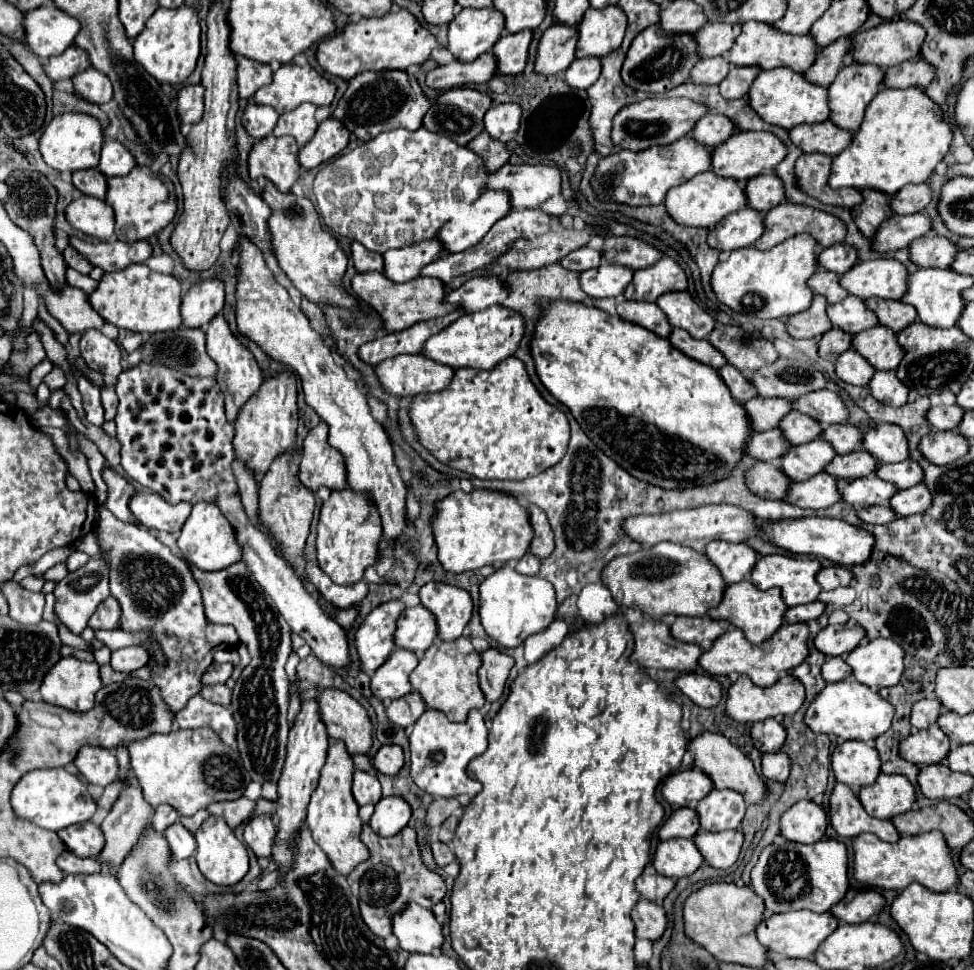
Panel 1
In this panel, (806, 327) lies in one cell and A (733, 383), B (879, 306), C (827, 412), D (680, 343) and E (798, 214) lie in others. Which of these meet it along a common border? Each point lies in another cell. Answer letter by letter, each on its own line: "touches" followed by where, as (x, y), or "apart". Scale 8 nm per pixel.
A: apart
B: apart
C: apart
D: apart
E: apart

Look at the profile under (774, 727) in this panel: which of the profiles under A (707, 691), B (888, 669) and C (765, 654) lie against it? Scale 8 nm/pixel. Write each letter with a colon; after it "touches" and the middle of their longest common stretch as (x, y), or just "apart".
A: apart
B: apart
C: apart

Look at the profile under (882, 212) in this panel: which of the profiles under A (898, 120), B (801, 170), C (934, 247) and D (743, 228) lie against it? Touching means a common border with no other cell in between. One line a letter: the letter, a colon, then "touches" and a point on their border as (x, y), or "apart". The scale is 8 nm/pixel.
A: touches (876, 190)
B: touches (861, 201)
C: apart
D: apart

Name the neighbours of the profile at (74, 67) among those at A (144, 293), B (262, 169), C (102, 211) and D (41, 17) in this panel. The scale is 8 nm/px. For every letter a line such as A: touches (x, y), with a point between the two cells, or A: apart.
A: apart
B: apart
C: apart
D: touches (61, 53)

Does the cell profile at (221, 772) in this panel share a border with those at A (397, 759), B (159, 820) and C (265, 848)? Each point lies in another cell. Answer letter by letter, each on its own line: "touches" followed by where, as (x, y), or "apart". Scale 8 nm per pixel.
A: apart
B: touches (171, 806)
C: apart

